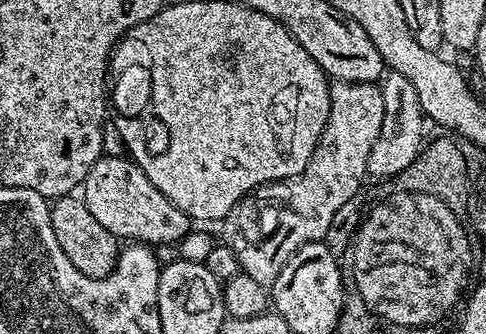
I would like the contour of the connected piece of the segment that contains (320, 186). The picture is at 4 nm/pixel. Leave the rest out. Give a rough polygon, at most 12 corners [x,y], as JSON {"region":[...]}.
{"region":[[335,81],[305,171],[250,190],[221,222],[265,286],[360,196],[385,99]]}

